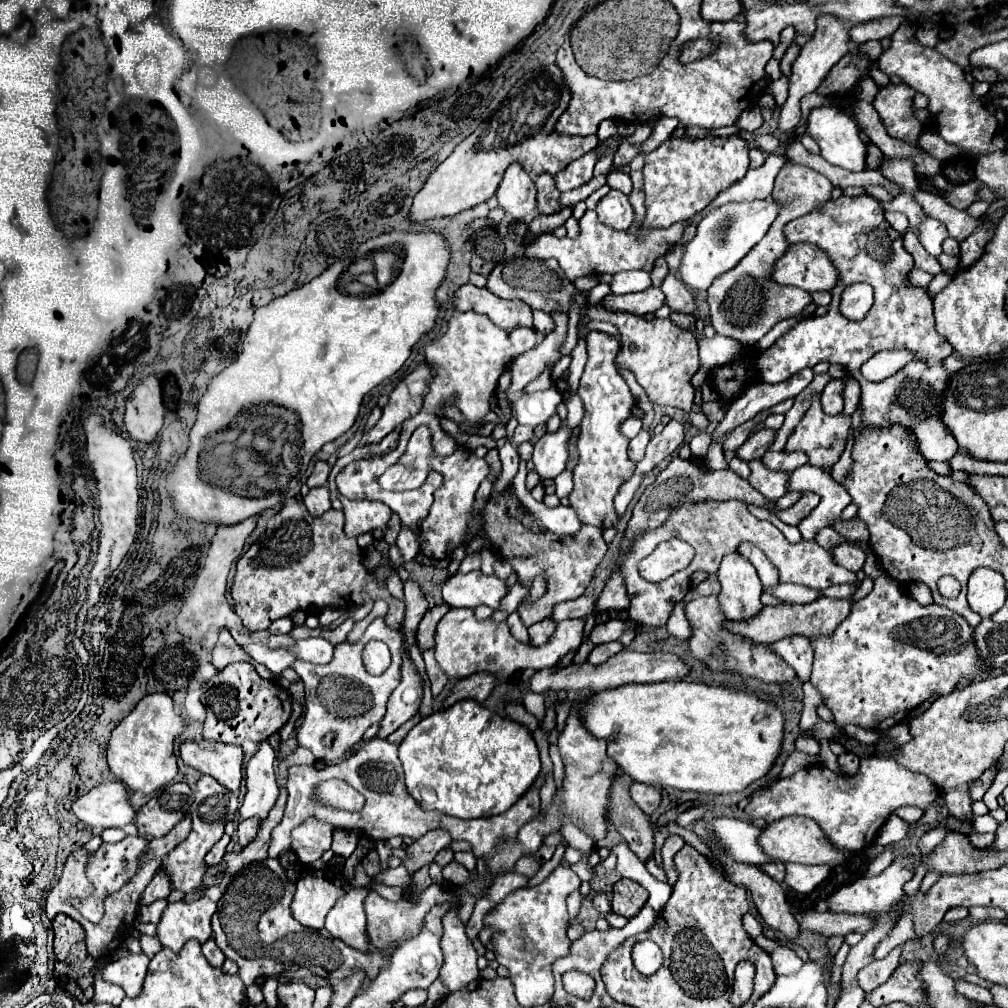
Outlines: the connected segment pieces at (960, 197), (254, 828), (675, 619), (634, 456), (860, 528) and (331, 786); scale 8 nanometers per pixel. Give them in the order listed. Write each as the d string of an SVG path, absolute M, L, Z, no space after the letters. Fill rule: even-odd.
M974 178L974 180L966 182L966 184L958 184L952 190L948 190L946 192L946 200L950 200L950 204L956 206L956 208L966 210L978 198L980 188L984 188L984 182L978 180L978 178Z
M260 818L240 820L240 824L238 824L238 842L240 842L240 846L248 846L256 838L256 834L260 830L260 824L262 824Z
M684 602L676 604L676 608L672 610L672 616L666 624L666 630L678 638L678 640L688 640L688 634L690 634L690 624L686 620L686 614L684 614Z
M642 430L636 438L630 440L630 448L628 448L628 456L630 460L634 462L640 462L644 458L644 452L646 452L646 446L650 442L650 434L646 430Z
M858 516L852 518L852 520L848 520L848 522L842 522L842 520L840 520L840 524L834 524L834 528L836 528L840 534L848 536L848 540L856 540L856 542L868 540L868 536L870 536L866 524L864 524Z
M344 780L320 782L316 786L314 794L320 794L318 800L322 800L322 806L334 806L338 810L358 812L364 806L364 796ZM330 794L332 794L332 798L330 798ZM328 800L332 800L332 802L328 804Z

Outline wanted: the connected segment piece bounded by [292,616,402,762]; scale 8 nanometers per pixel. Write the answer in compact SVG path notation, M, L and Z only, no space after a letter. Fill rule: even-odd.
M378 616L370 622L362 638L354 644L342 642L336 646L334 658L326 666L316 666L306 660L294 660L292 668L306 684L306 710L304 710L304 724L298 730L296 738L302 748L308 748L318 760L338 760L342 758L352 746L362 742L364 732L374 724L380 722L386 714L386 702L394 688L400 684L400 634L384 624L384 618ZM370 640L384 642L392 652L390 668L380 674L372 676L366 672L362 662L362 650ZM326 678L326 682L322 682ZM334 734L332 746L324 746L324 736Z

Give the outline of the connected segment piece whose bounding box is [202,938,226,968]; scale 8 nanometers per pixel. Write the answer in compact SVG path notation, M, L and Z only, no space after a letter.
M210 938L204 946L202 946L202 952L204 952L204 956L206 956L206 960L214 966L214 968L222 968L222 964L224 964L224 960L226 960L226 956L222 954L222 950L216 946L216 942L214 942L214 938Z

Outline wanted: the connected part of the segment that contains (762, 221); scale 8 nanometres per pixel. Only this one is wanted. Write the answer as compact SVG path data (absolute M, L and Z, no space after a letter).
M772 198L764 202L726 204L716 212L710 212L704 220L700 220L694 240L688 242L686 246L680 266L682 282L690 288L708 290L708 286L716 276L732 270L762 240L762 236L768 232L776 216L778 216L778 206L774 204Z

